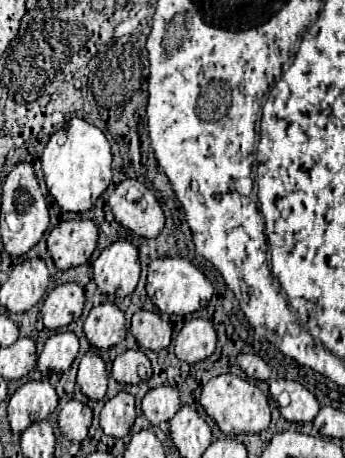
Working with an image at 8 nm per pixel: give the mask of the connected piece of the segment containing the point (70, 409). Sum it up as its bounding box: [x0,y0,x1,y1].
[59,399,93,441]

